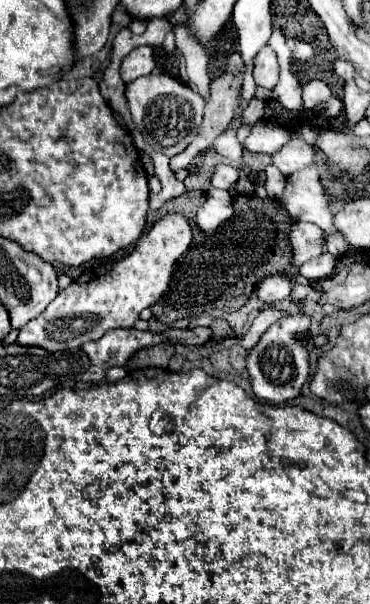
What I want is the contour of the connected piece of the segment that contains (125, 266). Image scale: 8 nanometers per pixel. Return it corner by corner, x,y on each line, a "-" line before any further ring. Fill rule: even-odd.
166,214
164,218
156,220
154,226
138,240
136,248
122,260
102,264
90,272
84,272
78,280
74,280
68,288
60,290
56,300
48,304
48,308
32,318
24,328
20,328
18,344
22,346
40,346
46,350
74,350
90,340
100,340
106,332
114,328
132,328
134,322
140,318
140,312
144,308
150,308
160,296
168,290
172,270
176,260
188,250
192,242
192,226
186,216
182,214

